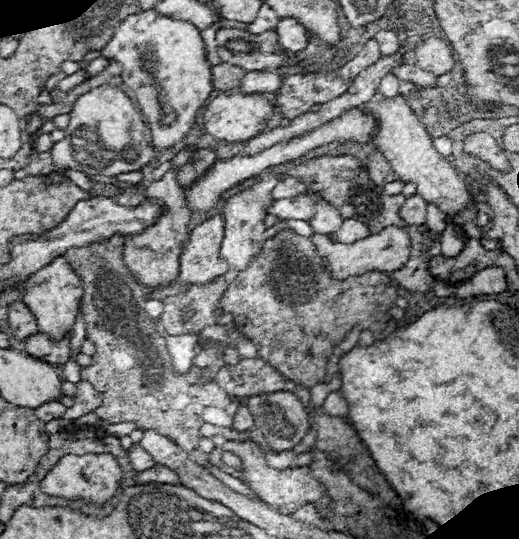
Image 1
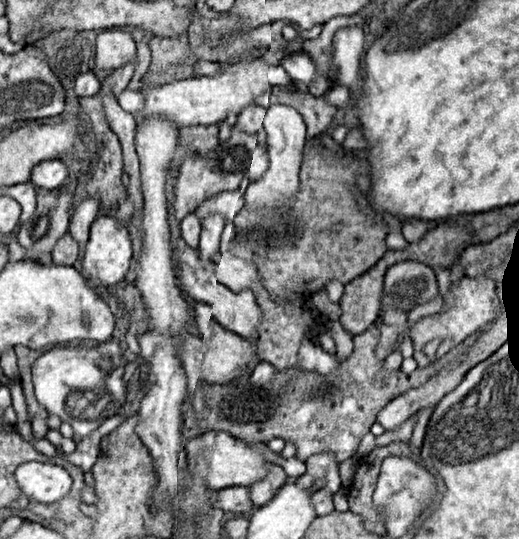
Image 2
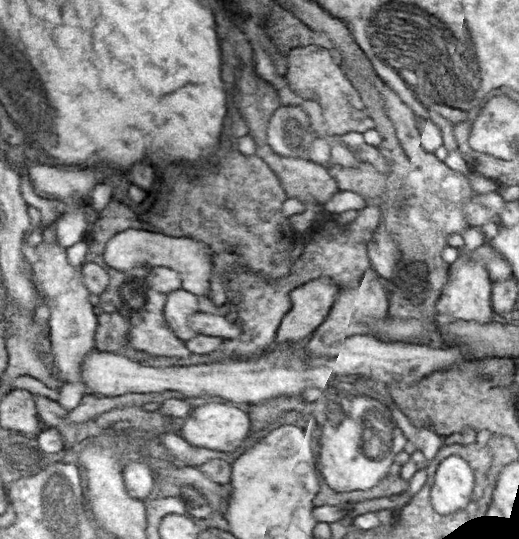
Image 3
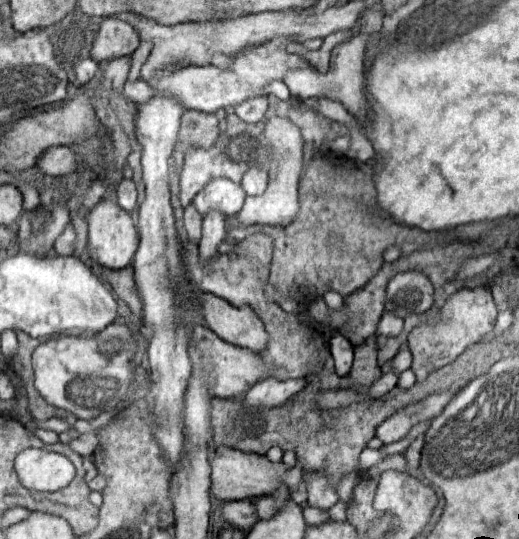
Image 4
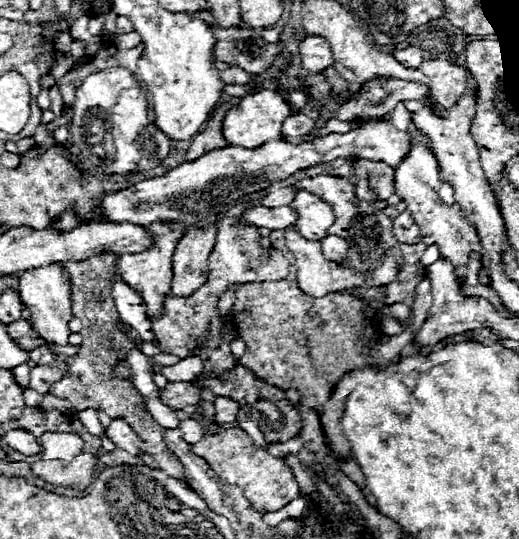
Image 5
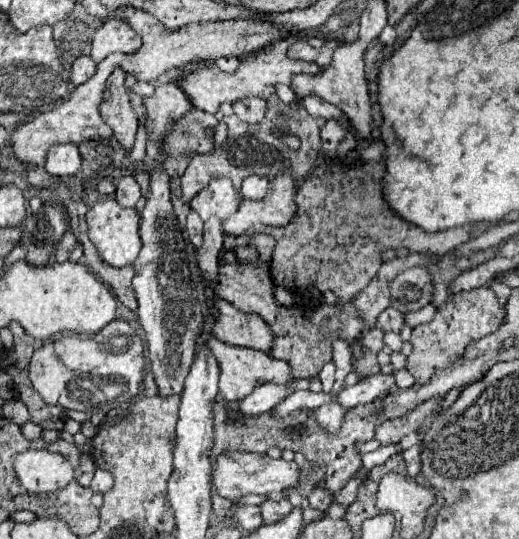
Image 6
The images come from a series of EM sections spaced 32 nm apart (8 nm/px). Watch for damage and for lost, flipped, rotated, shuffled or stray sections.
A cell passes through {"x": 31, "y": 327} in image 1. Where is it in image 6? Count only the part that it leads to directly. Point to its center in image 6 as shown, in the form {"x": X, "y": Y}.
{"x": 250, "y": 518}

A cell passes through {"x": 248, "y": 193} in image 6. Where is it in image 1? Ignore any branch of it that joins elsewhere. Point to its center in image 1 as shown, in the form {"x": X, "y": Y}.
{"x": 351, "y": 230}

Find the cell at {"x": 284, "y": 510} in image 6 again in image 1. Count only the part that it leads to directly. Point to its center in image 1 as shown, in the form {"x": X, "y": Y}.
{"x": 40, "y": 347}

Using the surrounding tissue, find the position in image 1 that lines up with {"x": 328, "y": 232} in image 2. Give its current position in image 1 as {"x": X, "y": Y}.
{"x": 305, "y": 325}

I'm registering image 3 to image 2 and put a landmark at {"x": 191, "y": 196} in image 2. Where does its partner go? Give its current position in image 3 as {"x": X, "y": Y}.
{"x": 166, "y": 342}

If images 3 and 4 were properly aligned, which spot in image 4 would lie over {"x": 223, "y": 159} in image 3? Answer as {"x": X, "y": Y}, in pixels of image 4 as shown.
{"x": 378, "y": 230}

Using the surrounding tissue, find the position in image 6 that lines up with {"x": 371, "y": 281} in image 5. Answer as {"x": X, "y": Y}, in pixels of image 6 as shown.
{"x": 295, "y": 154}

